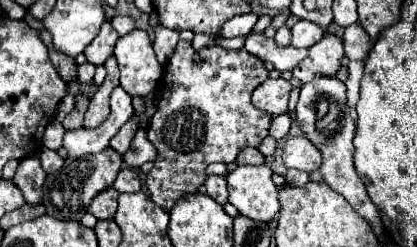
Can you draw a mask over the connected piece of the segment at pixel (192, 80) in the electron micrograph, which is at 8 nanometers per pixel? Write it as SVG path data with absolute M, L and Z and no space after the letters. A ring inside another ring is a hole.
M179 41L175 47L175 53L165 65L165 75L159 85L159 101L157 111L147 127L147 137L157 149L155 167L147 175L147 187L149 197L163 207L165 211L171 211L175 201L181 195L195 193L203 181L205 181L205 167L213 161L219 163L231 163L235 161L237 153L243 147L259 147L263 137L267 137L267 129L271 123L271 115L255 109L251 105L251 91L257 89L265 79L269 77L267 69L263 67L263 61L247 53L245 49L229 51L223 47L203 47L195 51L191 43ZM199 55L201 59L195 61L193 57Z

